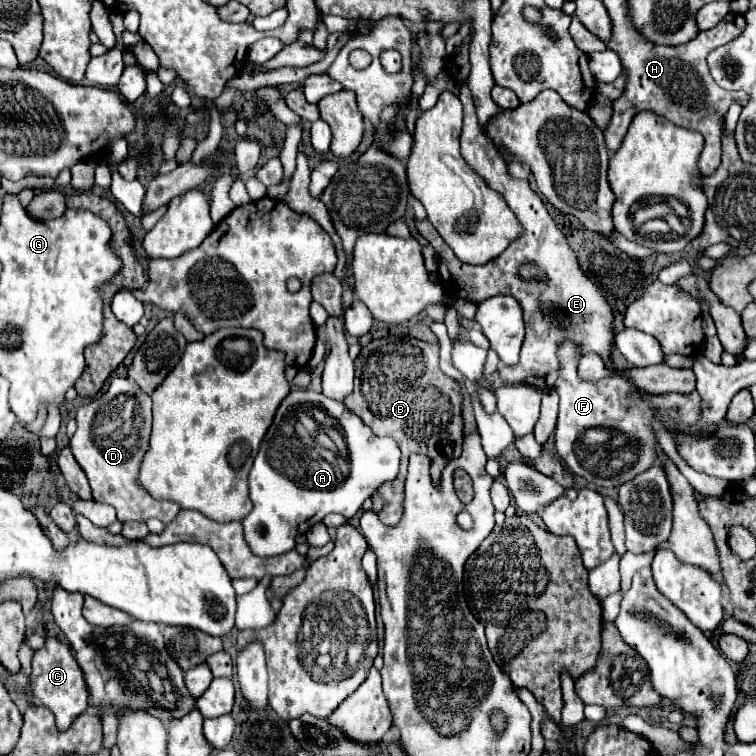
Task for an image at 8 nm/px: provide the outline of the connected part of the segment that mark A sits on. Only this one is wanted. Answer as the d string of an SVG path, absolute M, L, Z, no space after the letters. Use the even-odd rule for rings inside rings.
M293 388L293 390L289 392L289 396L279 404L279 408L277 408L277 412L275 412L275 418L273 418L273 424L269 426L269 430L267 430L263 442L261 442L259 454L257 454L257 458L255 458L255 462L253 462L253 468L251 468L251 472L249 472L249 498L251 498L251 502L253 502L253 510L251 510L251 514L243 520L245 540L249 542L249 548L251 548L257 556L277 556L277 554L285 554L285 552L289 552L289 550L295 548L295 538L297 538L299 534L307 532L315 522L321 522L327 514L339 512L339 514L345 514L345 516L351 518L351 516L361 508L361 504L363 504L379 486L383 486L385 482L393 482L393 480L397 478L397 474L399 474L399 456L401 456L401 450L399 450L399 446L397 446L397 442L395 442L393 438L379 438L379 436L375 436L375 434L369 430L369 426L367 426L357 414L353 414L345 404L341 404L341 402L337 402L337 400L331 400L331 398L327 398L323 392L315 392L315 390L311 390L311 388L305 388L305 390ZM307 408L317 408L319 412L311 414L311 412L307 412ZM307 416L311 416L311 418L315 420L317 432L311 432L309 428L305 428L305 426L307 426L307 422L305 422ZM317 434L329 436L331 442L335 444L335 452L329 450L329 448L325 448L325 446L317 440Z

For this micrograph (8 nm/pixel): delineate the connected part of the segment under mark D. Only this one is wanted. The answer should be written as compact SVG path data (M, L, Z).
M113 378L109 390L105 394L101 394L99 398L95 398L93 402L83 404L77 410L75 418L77 418L77 432L73 434L69 446L71 446L75 460L79 462L79 466L85 470L85 474L89 478L89 484L93 490L93 500L113 506L117 510L117 518L121 522L127 522L127 520L145 522L149 518L159 518L163 524L169 524L175 518L175 514L179 512L179 506L175 502L151 498L135 482L141 458L145 456L145 450L149 448L149 444L147 444L149 430L151 430L151 398L149 398L149 394L145 394L135 382L131 384L127 378Z

